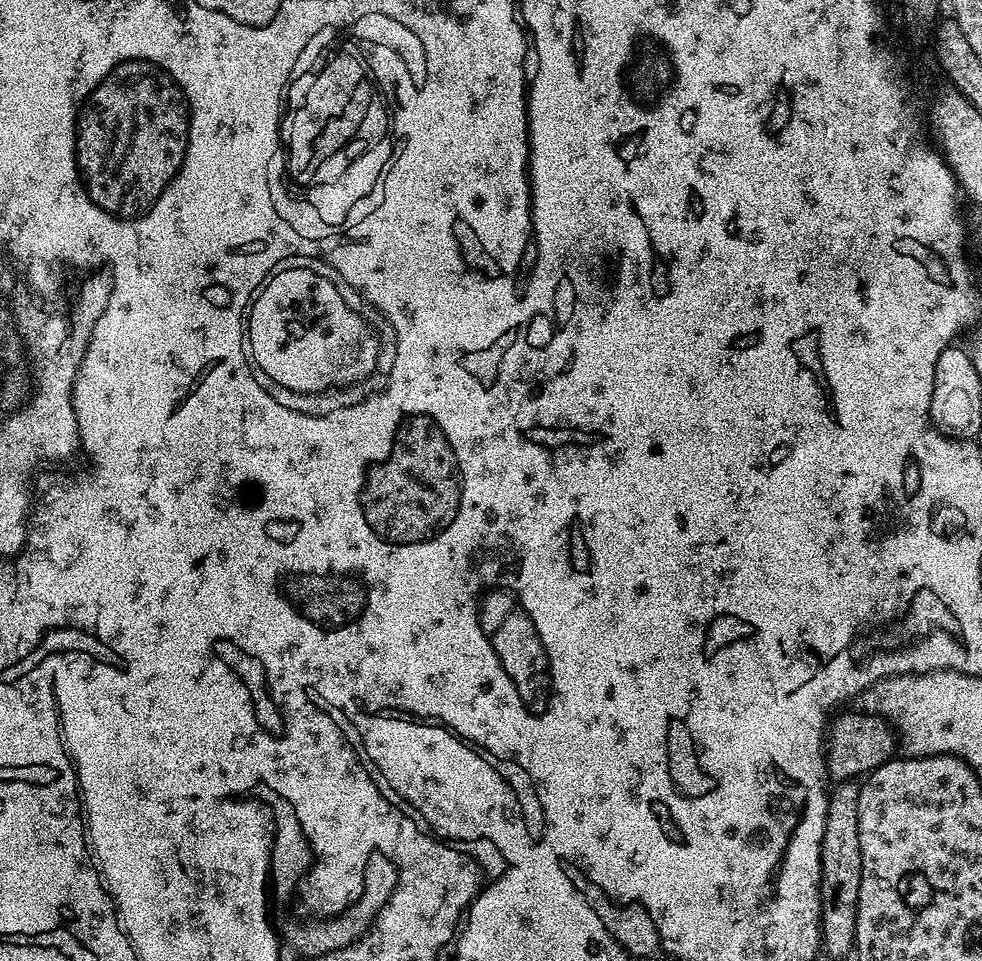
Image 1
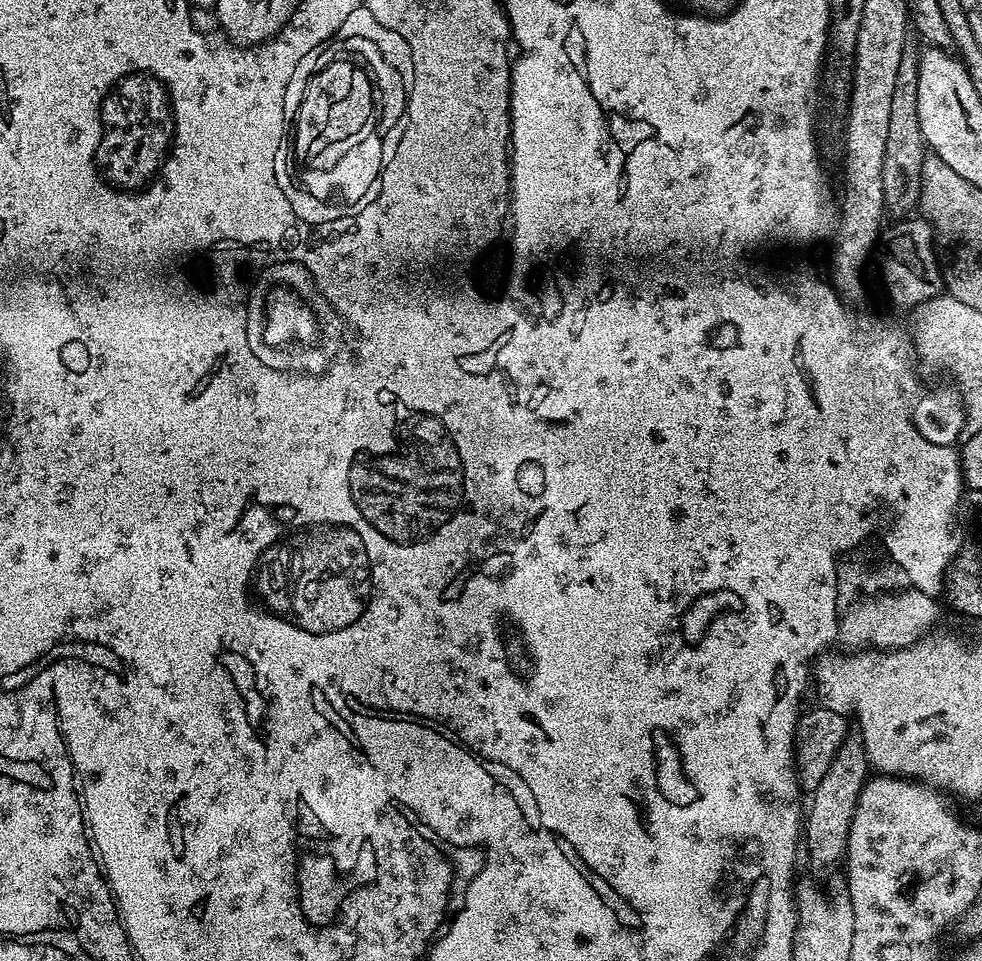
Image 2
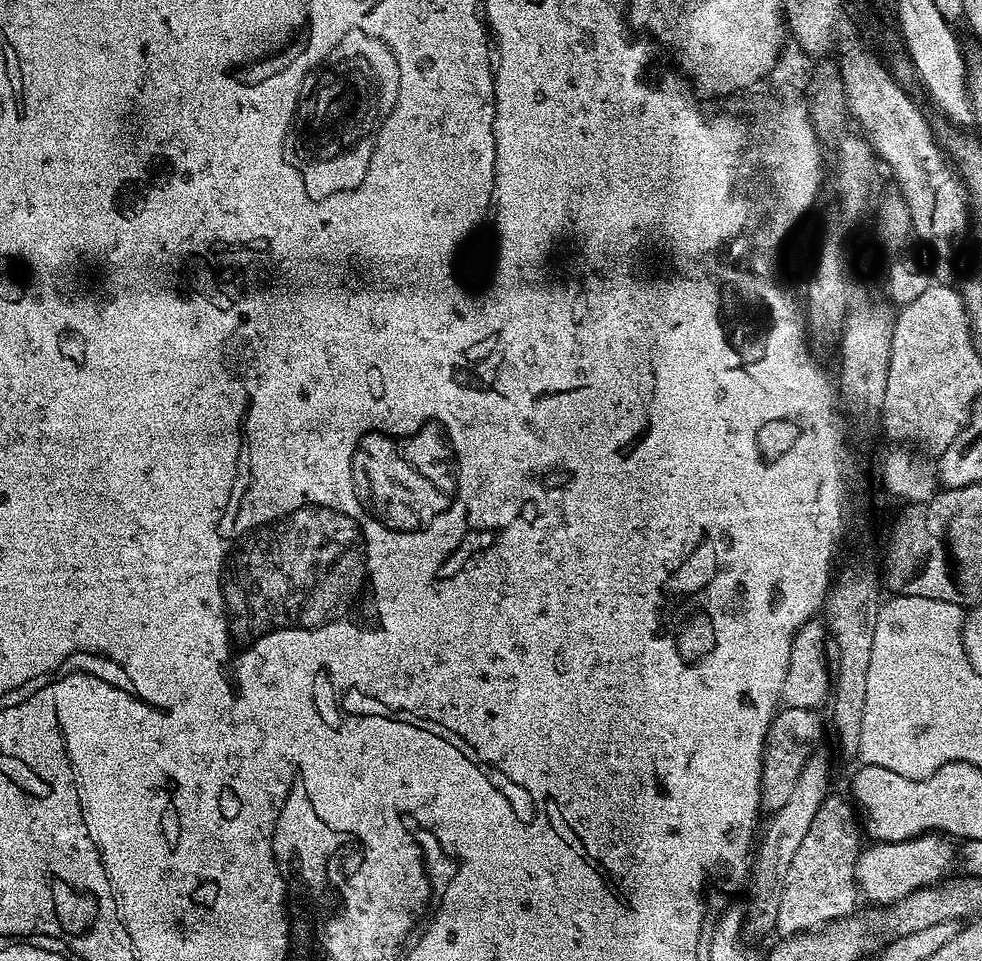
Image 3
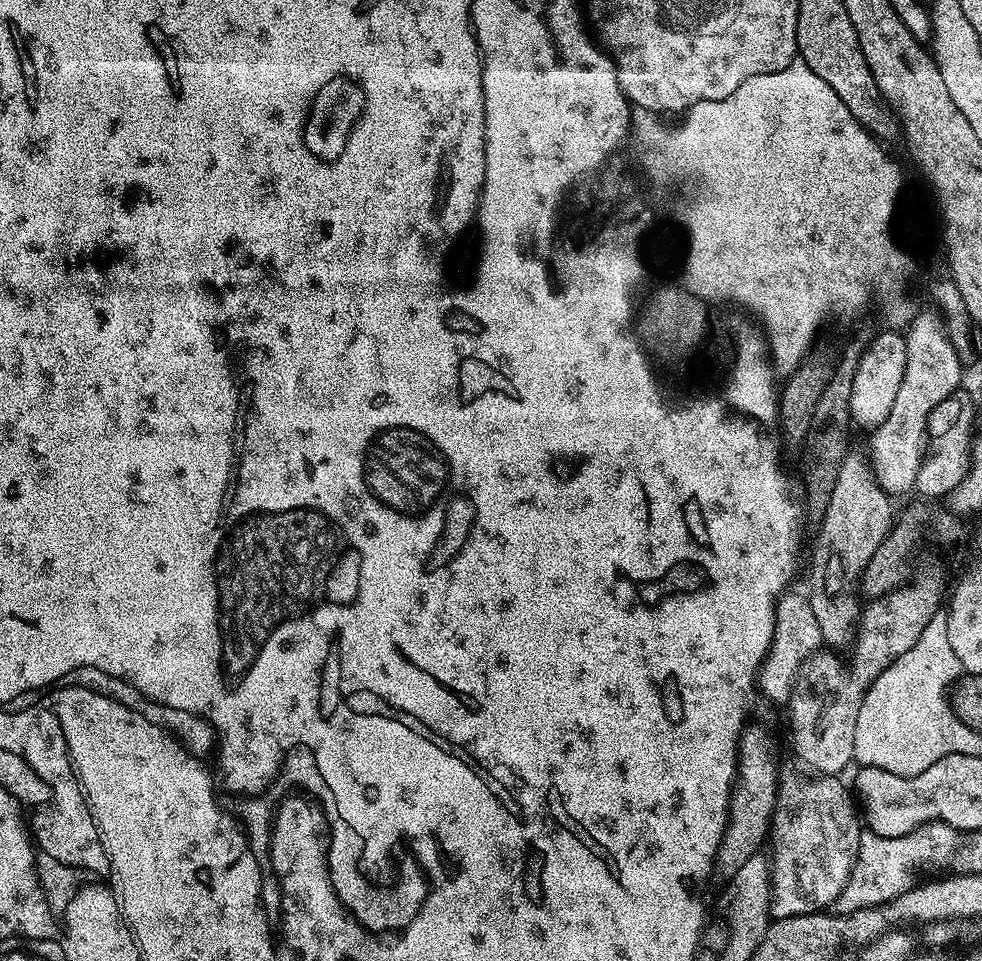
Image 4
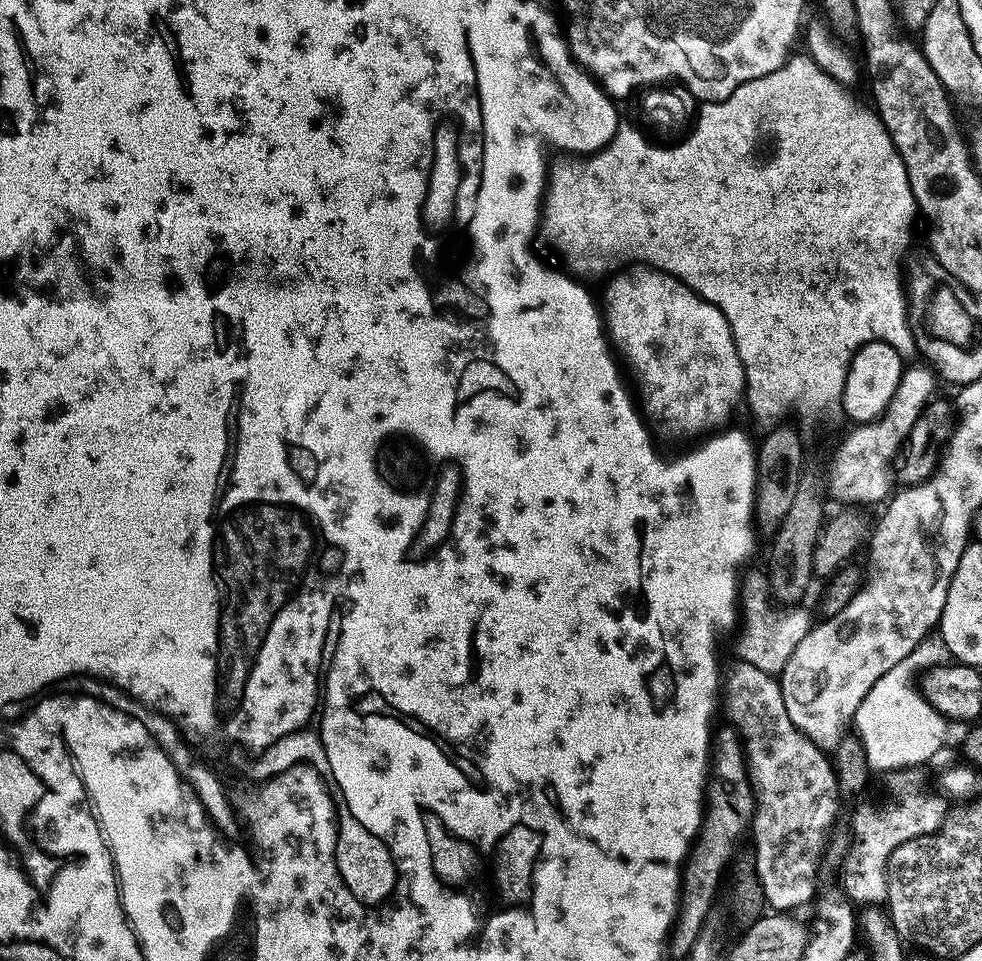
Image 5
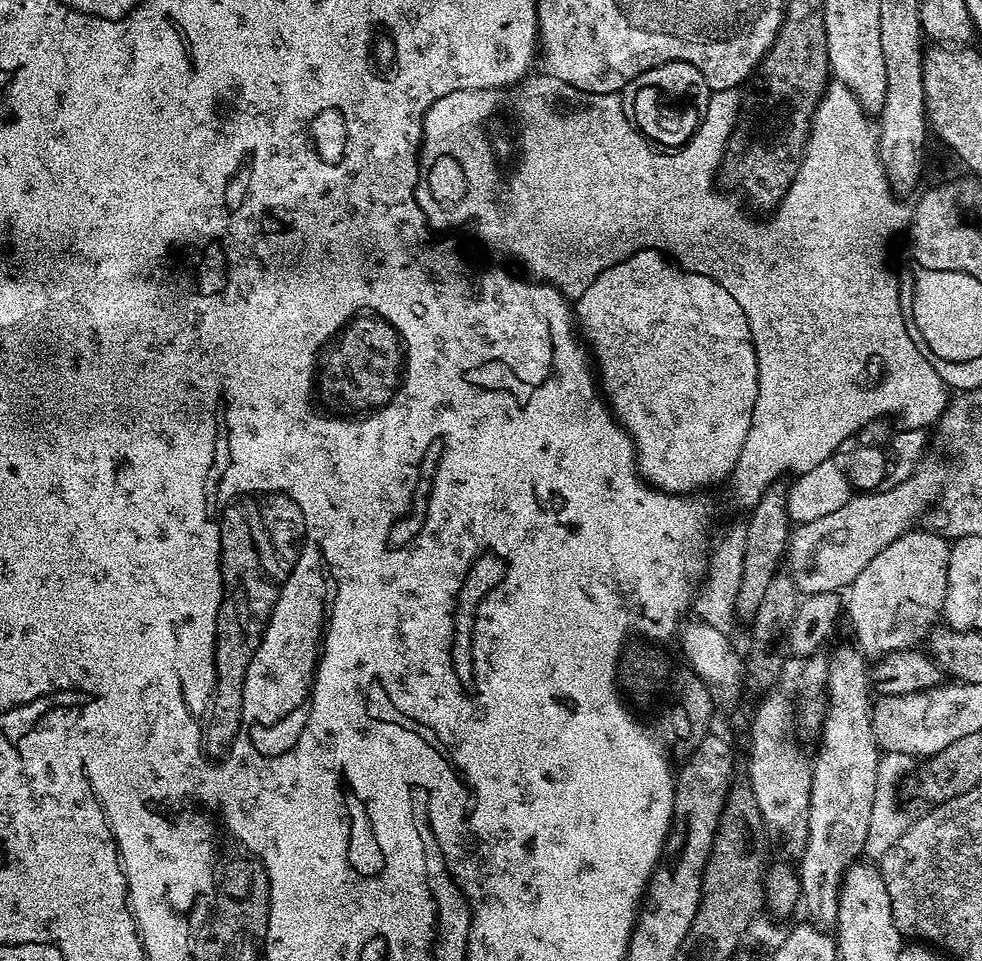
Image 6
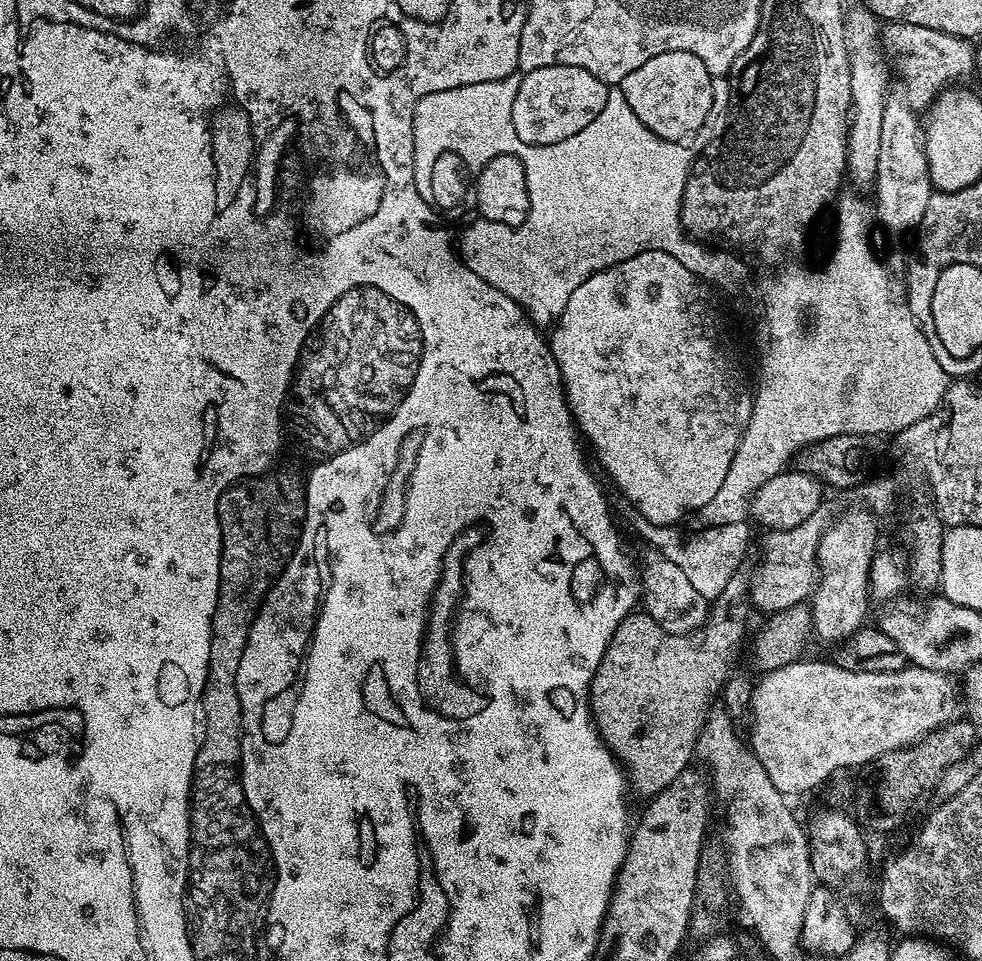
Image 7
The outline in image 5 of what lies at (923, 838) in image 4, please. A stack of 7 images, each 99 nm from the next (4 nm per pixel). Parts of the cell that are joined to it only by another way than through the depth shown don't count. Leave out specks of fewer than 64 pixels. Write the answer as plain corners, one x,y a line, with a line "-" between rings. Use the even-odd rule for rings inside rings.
912,767
893,770
885,775
884,784
890,800
879,810
860,810
854,816
854,838
850,840
842,862
841,885
848,899
860,906
883,903
888,896
889,858
903,842
932,833
944,821
950,807
941,793
928,791
924,770

